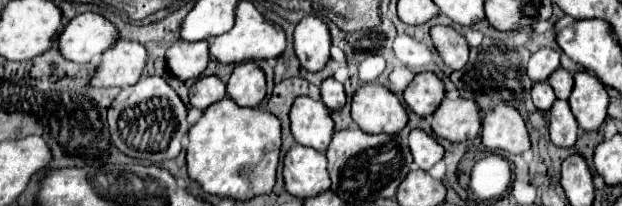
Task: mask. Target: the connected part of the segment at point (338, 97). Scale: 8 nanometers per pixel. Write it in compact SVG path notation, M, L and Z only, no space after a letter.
M326 78L320 86L320 94L322 94L322 102L324 106L334 112L334 110L340 110L344 104L346 104L346 92L344 92L344 86L340 82L336 82L334 78Z

